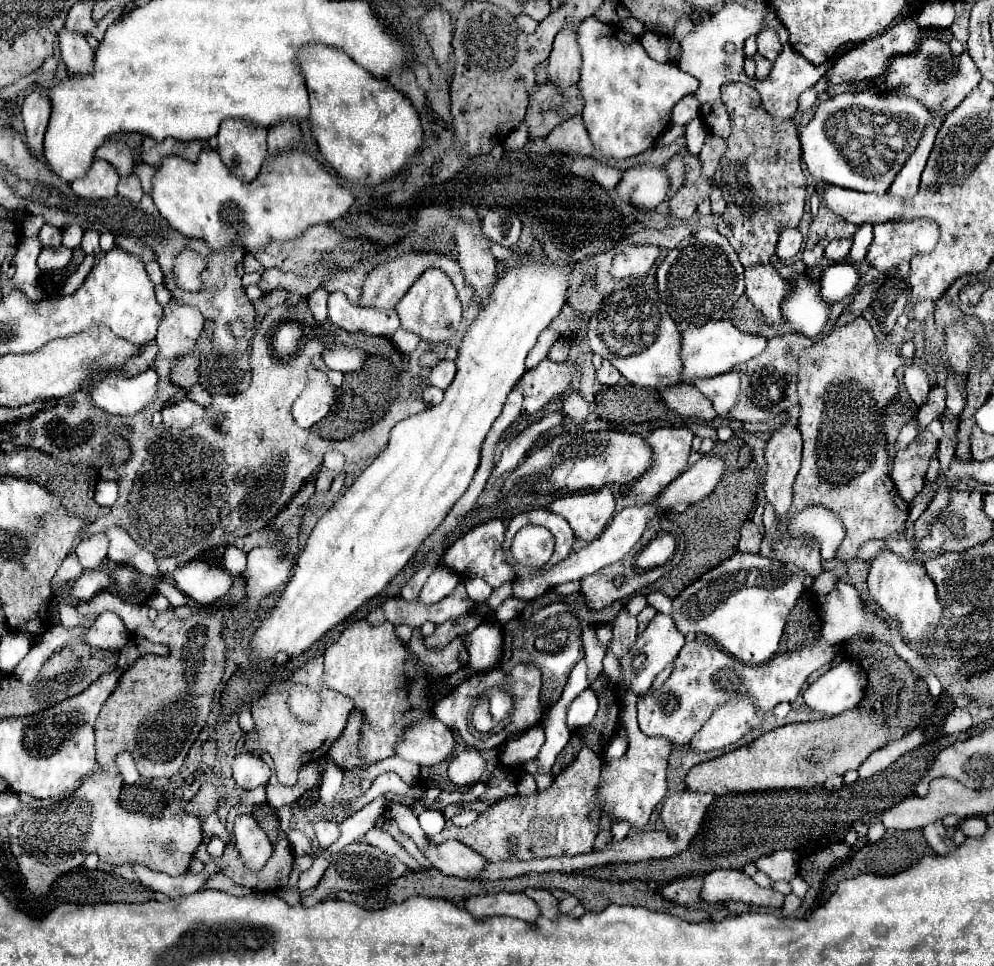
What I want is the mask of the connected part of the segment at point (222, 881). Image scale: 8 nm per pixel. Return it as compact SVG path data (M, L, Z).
M217 873L211 876L206 883L206 889L218 889L224 893L232 893L232 895L248 895L252 891L246 891L246 887L240 887L236 883L232 883L224 873Z

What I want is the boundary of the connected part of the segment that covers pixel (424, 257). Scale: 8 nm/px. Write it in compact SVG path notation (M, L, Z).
M406 253L402 257L394 257L386 263L380 263L378 267L374 267L368 275L366 275L366 281L364 281L364 287L362 287L362 301L366 307L378 307L378 309L394 309L396 303L406 295L406 291L412 287L412 283L430 267L440 267L442 271L448 273L448 277L452 279L452 283L456 285L456 291L460 293L460 301L462 305L466 307L472 299L472 289L468 287L468 283L464 281L464 275L460 271L460 265L458 261L454 261L450 255L440 255L440 253Z

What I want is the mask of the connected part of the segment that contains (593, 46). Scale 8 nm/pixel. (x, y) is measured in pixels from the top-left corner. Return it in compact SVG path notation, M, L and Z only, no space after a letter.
M588 17L580 27L578 27L578 45L582 49L582 71L580 71L580 93L586 101L582 119L586 125L586 131L590 133L592 143L600 149L600 155L614 157L614 159L628 159L634 155L644 153L646 149L654 147L656 139L668 129L670 119L672 119L672 109L674 105L690 93L696 93L698 81L692 75L686 75L680 71L676 63L658 63L650 59L640 45L638 37L600 23L596 17Z

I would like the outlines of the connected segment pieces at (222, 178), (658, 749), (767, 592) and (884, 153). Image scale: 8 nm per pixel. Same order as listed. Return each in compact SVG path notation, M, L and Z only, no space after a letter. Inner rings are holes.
M206 149L196 163L166 157L154 175L152 199L172 229L184 237L204 239L212 249L236 243L236 209L240 213L240 241L244 251L264 247L266 241L292 239L318 223L330 223L354 205L356 195L330 175L308 149L294 149L268 157L252 183L242 181L222 163L218 151Z
M626 693L623 696L620 716L624 721L624 729L628 733L630 747L626 751L626 759L608 761L602 767L602 783L598 791L598 801L602 803L602 811L610 811L612 819L628 821L632 827L644 827L654 811L654 807L664 799L668 783L666 783L666 765L668 755L672 751L672 741L666 737L646 737L638 729L637 701L639 696Z
M734 553L726 563L710 569L674 599L672 619L684 635L704 633L736 659L760 665L778 651L786 619L804 591L806 573L794 569L792 563L780 563L762 555Z
M840 93L822 101L808 125L800 129L802 159L810 175L824 183L884 193L912 155L928 121L928 109L914 97Z

